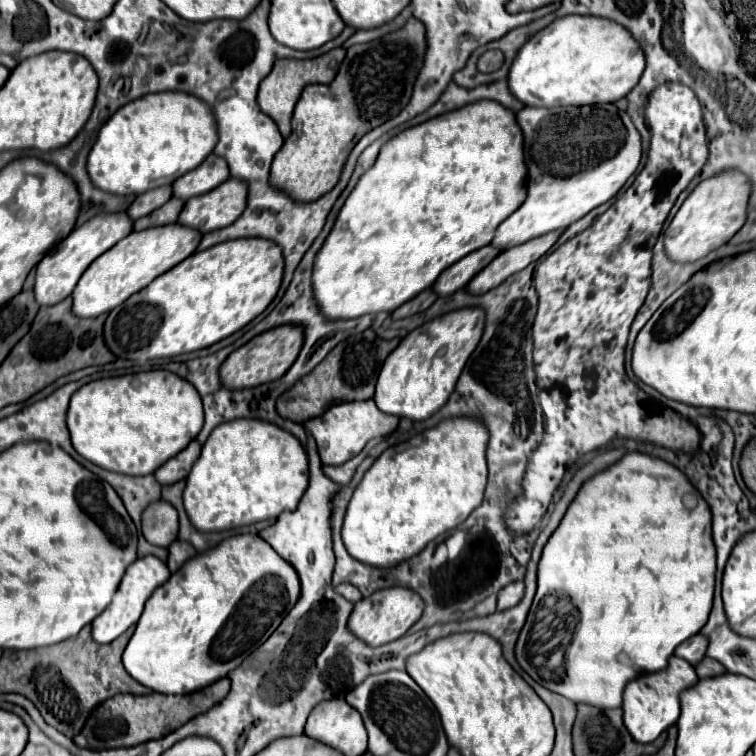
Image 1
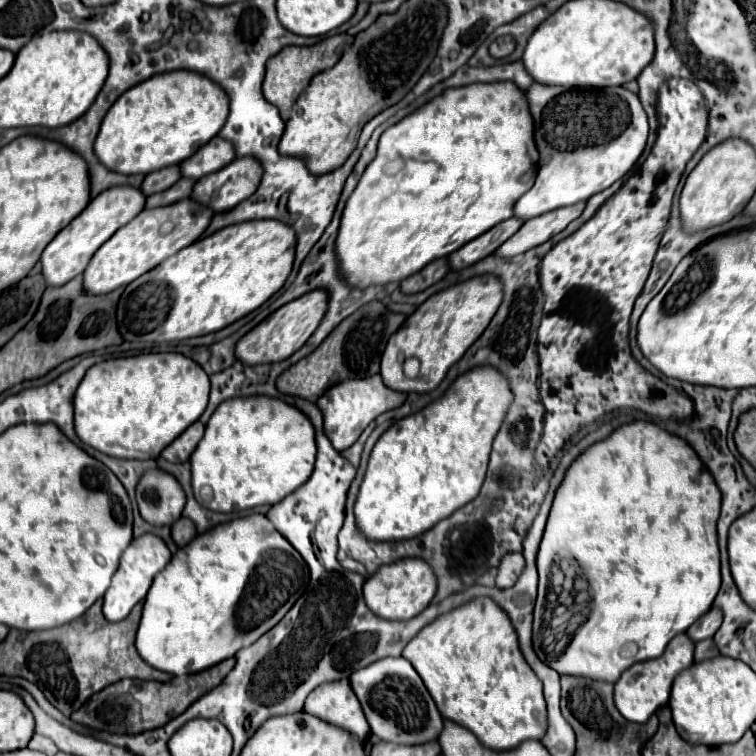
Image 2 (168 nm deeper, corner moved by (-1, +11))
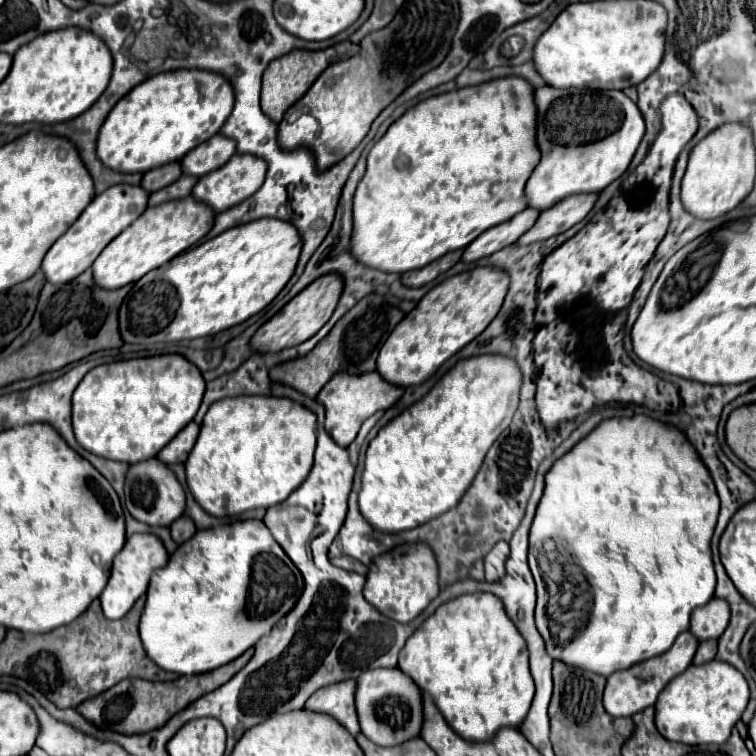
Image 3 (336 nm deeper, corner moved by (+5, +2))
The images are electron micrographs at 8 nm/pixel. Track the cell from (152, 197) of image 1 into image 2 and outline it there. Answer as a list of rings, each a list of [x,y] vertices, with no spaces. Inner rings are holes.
[[[172,165],[172,167],[166,167],[166,169],[160,169],[160,171],[154,171],[154,173],[148,173],[142,181],[142,187],[140,191],[148,197],[148,195],[154,195],[154,193],[160,193],[160,191],[166,191],[170,185],[174,185],[178,179],[180,179],[180,167],[178,165]]]

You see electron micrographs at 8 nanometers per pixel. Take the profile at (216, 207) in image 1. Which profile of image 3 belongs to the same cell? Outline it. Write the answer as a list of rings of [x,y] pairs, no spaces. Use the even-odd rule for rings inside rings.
[[[234,154],[222,168],[218,168],[218,170],[208,172],[206,176],[202,176],[198,180],[198,184],[194,186],[194,190],[192,190],[192,196],[196,200],[202,200],[208,206],[212,206],[214,212],[228,210],[228,208],[240,204],[242,200],[246,200],[248,196],[252,196],[262,186],[264,176],[266,176],[266,168],[268,168],[268,164],[262,158],[258,158],[258,156],[252,156],[252,154]]]

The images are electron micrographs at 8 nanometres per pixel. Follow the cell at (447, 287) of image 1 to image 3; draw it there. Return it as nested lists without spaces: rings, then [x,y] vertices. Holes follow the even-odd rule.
[[[526,208],[520,214],[516,214],[514,218],[510,218],[508,222],[494,226],[492,230],[480,234],[480,238],[476,238],[476,242],[472,242],[472,246],[468,246],[462,254],[464,262],[474,262],[478,258],[490,256],[498,250],[502,250],[504,246],[514,244],[526,230],[530,230],[534,226],[534,222],[538,220],[540,210],[532,210]]]

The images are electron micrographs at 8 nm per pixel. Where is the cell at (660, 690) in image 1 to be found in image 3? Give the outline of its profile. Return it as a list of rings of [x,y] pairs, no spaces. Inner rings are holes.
[[[684,632],[676,638],[674,646],[656,656],[656,658],[650,658],[646,662],[638,662],[636,666],[630,666],[628,670],[616,670],[616,674],[610,674],[608,676],[608,682],[606,682],[606,690],[604,690],[604,708],[610,716],[618,718],[618,716],[632,716],[648,706],[654,706],[660,690],[672,680],[676,678],[678,674],[682,674],[690,664],[692,664],[692,658],[696,654],[696,648],[698,648],[698,640],[694,638],[692,632]]]

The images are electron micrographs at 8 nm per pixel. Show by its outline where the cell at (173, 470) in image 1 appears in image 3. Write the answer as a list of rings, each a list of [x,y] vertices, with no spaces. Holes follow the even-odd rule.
[[[190,422],[184,430],[180,430],[180,434],[176,434],[176,438],[172,438],[172,442],[168,442],[168,446],[164,446],[164,450],[160,450],[158,458],[166,464],[178,464],[178,462],[186,462],[190,450],[196,444],[200,426],[196,422]]]

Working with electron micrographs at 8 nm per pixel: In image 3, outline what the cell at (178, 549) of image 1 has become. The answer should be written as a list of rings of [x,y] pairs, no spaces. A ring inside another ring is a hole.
[[[180,516],[176,522],[172,522],[170,530],[172,530],[174,542],[176,542],[176,544],[182,544],[182,542],[186,542],[188,538],[192,538],[192,534],[196,532],[196,526],[194,526],[194,522],[192,522],[188,516]]]

